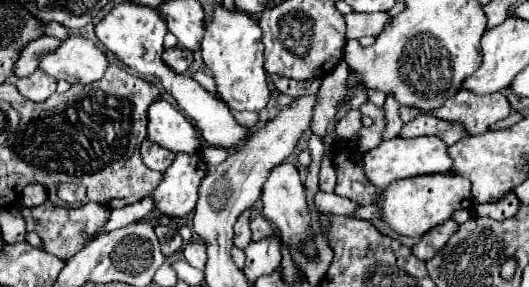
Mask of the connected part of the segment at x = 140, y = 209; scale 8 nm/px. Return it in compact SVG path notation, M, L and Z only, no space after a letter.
M150 197L134 203L134 205L128 205L128 207L122 207L122 209L112 209L112 217L106 221L102 233L108 233L108 231L114 231L114 229L122 229L122 227L128 227L130 223L136 223L138 219L142 219L144 215L152 213L154 211L154 201Z

